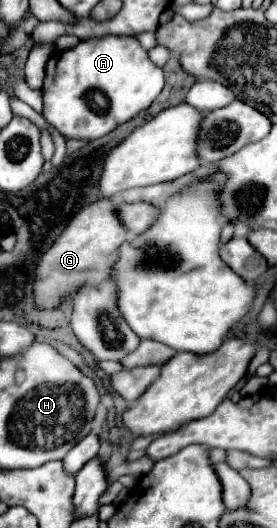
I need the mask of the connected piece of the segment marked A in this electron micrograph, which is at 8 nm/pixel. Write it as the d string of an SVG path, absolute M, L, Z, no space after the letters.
M100 36L82 40L78 46L56 52L46 64L46 76L42 84L42 100L44 110L42 116L50 126L54 126L64 138L78 140L96 140L106 136L116 126L128 122L138 112L146 110L154 98L162 92L164 74L162 70L150 62L148 52L140 46L136 36Z

